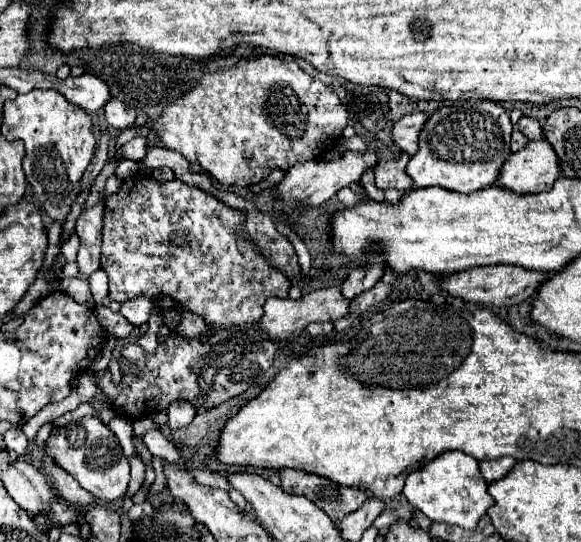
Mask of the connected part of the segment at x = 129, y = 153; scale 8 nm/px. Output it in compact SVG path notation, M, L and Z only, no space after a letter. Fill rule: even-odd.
M137 136L137 138L133 138L131 142L123 144L119 152L121 152L121 158L125 158L125 160L141 162L143 156L145 156L145 152L147 152L147 146L149 146L147 138L145 138L145 136Z

